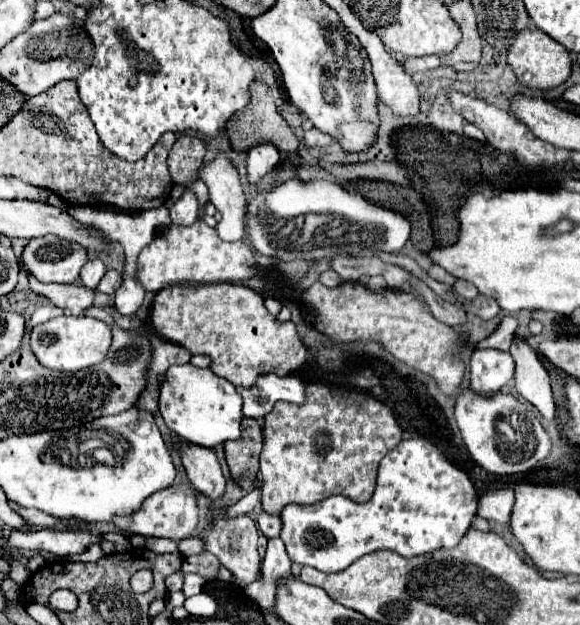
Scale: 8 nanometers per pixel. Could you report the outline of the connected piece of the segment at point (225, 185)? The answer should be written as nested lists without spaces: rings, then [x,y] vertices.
[[[220,152],[212,162],[206,162],[200,168],[200,180],[208,186],[210,202],[222,214],[222,220],[216,226],[218,236],[226,242],[244,238],[242,218],[246,194],[242,190],[240,174],[234,162],[224,152]]]

